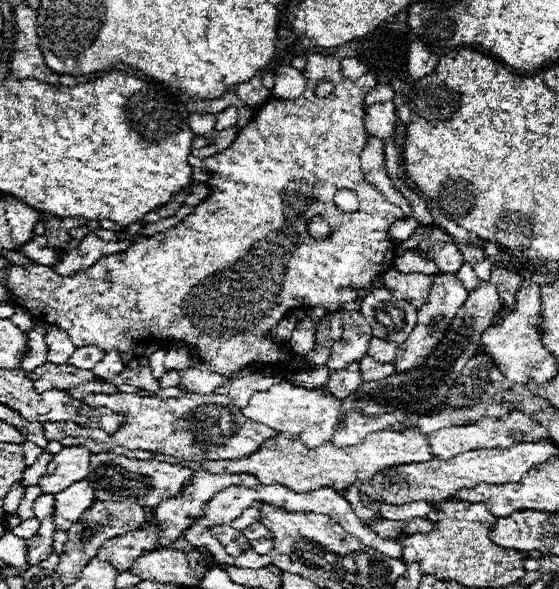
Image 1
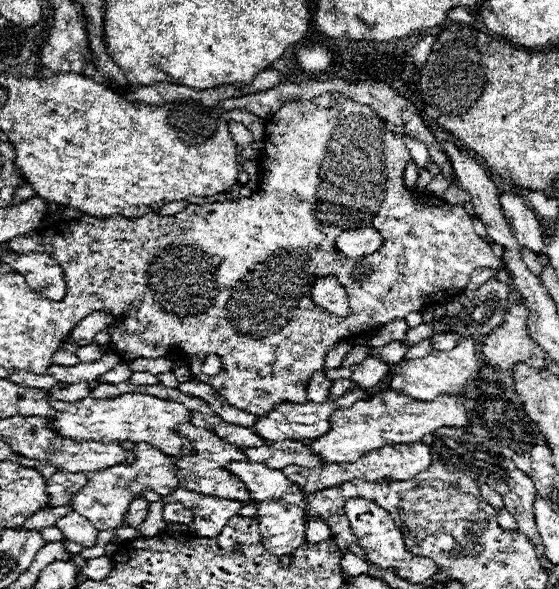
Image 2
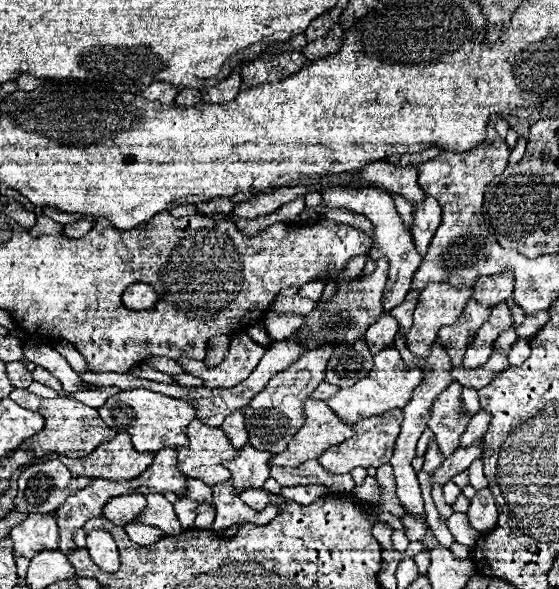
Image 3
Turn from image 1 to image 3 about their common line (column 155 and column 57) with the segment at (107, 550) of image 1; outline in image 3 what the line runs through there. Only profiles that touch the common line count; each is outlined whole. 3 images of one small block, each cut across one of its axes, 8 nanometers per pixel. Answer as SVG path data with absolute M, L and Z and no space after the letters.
M30 514L20 526L10 530L14 540L14 556L32 558L44 548L58 548L58 524L54 516Z

